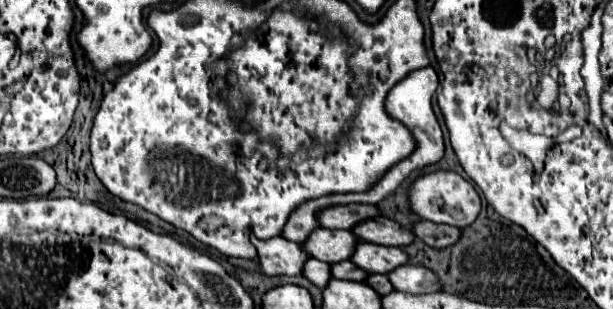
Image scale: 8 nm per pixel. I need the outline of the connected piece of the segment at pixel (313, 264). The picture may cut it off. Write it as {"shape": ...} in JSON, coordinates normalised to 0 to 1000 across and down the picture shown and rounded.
{"shape":[[[506,838],[502,858],[496,858],[496,890],[522,935],[529,935],[529,922],[535,922],[535,909],[542,903],[538,858],[529,845],[519,845],[519,838]]]}

